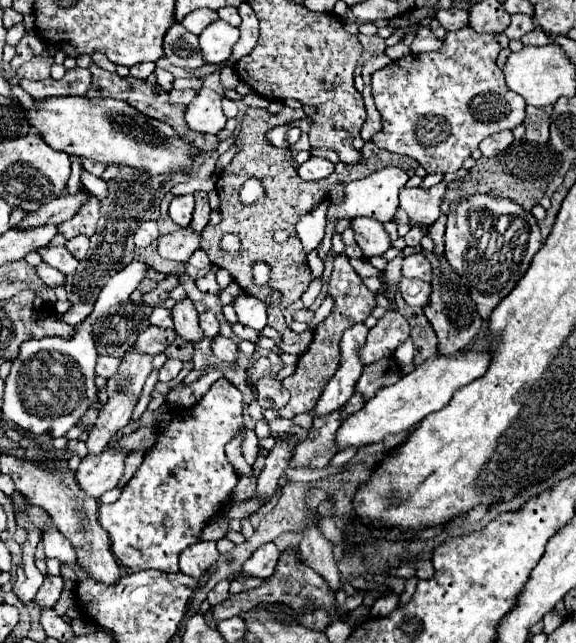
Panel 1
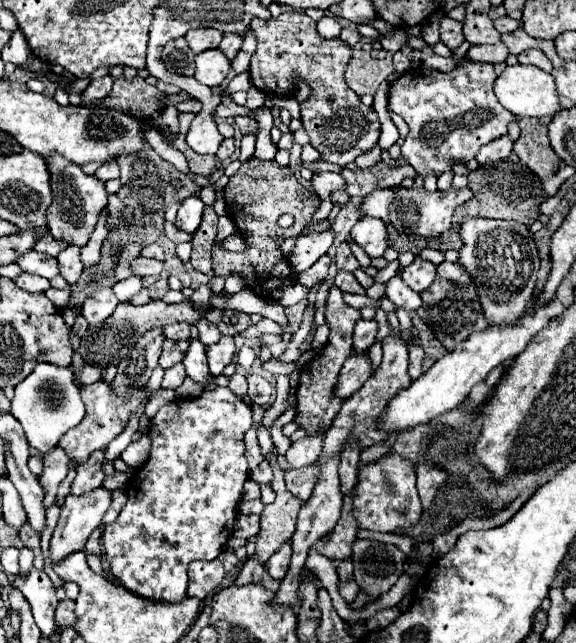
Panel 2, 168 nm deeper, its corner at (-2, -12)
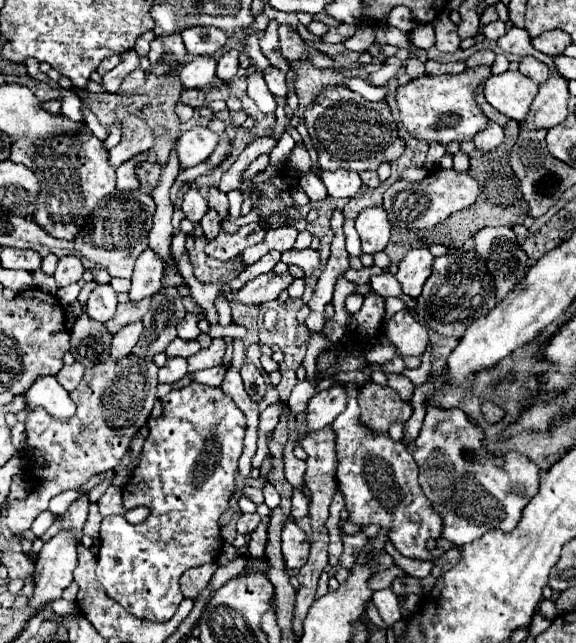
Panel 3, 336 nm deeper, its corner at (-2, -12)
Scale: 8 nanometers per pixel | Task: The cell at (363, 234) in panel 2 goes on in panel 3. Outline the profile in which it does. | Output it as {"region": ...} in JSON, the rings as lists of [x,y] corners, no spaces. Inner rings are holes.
{"region":[[[366,208],[356,218],[356,230],[366,254],[382,252],[390,240],[390,220],[384,208]]]}

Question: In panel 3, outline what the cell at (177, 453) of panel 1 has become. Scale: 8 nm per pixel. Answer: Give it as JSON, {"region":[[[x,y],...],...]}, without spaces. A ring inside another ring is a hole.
{"region":[[[192,382],[190,386],[172,390],[166,398],[162,398],[162,414],[156,418],[150,416],[148,428],[150,434],[144,442],[142,462],[134,468],[128,484],[122,488],[122,494],[126,510],[146,506],[150,508],[150,516],[140,524],[130,524],[124,516],[108,516],[102,520],[96,576],[106,594],[122,604],[130,614],[152,622],[164,622],[174,616],[184,600],[178,584],[184,570],[216,562],[222,550],[218,518],[228,508],[228,502],[236,492],[236,472],[238,458],[244,450],[246,416],[228,396],[224,396],[220,388]]]}

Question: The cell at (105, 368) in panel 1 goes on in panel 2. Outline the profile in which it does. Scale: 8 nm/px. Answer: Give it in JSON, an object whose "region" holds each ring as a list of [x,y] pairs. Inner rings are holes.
{"region":[[[84,364],[82,366],[82,370],[78,372],[78,380],[80,380],[80,384],[94,384],[96,380],[100,380],[102,378],[102,372],[100,372],[100,368],[94,368],[94,366],[88,366],[88,364]]]}

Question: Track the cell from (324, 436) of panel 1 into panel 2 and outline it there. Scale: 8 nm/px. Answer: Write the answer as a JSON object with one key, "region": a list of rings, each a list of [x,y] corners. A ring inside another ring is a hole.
{"region":[[[304,466],[302,470],[290,470],[286,472],[286,486],[292,494],[296,494],[300,500],[308,500],[316,482],[316,470],[318,466]]]}

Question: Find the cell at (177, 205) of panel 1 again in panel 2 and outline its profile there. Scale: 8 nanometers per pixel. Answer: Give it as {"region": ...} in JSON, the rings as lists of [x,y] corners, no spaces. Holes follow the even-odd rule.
{"region":[[[198,196],[186,198],[178,208],[176,226],[186,232],[196,232],[202,220],[202,210],[204,210],[204,202]]]}

